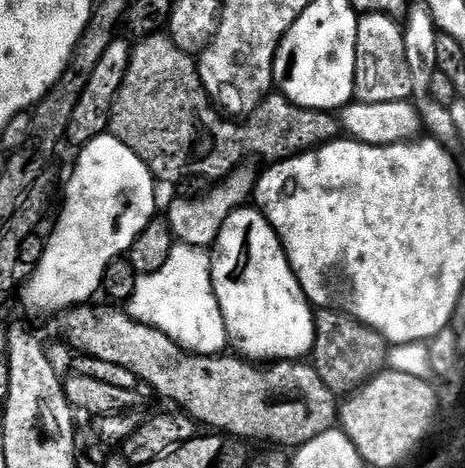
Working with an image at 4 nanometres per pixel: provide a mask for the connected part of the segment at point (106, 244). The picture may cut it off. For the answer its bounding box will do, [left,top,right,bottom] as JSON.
[26,134,158,305]

